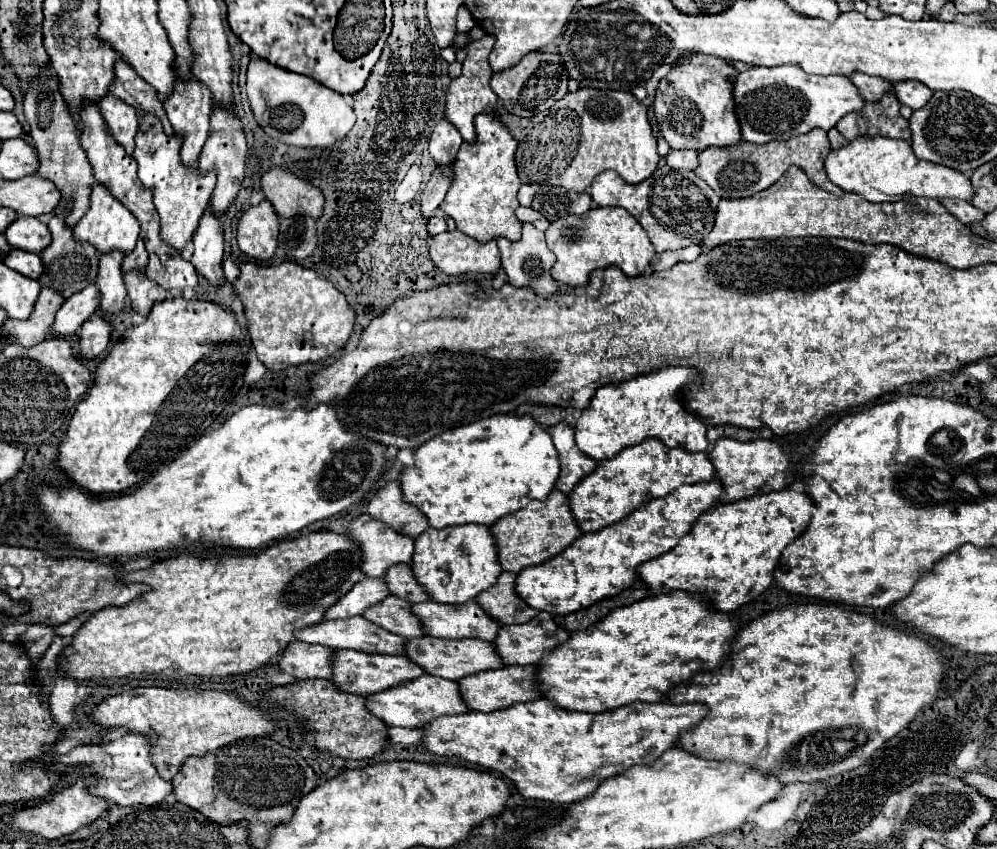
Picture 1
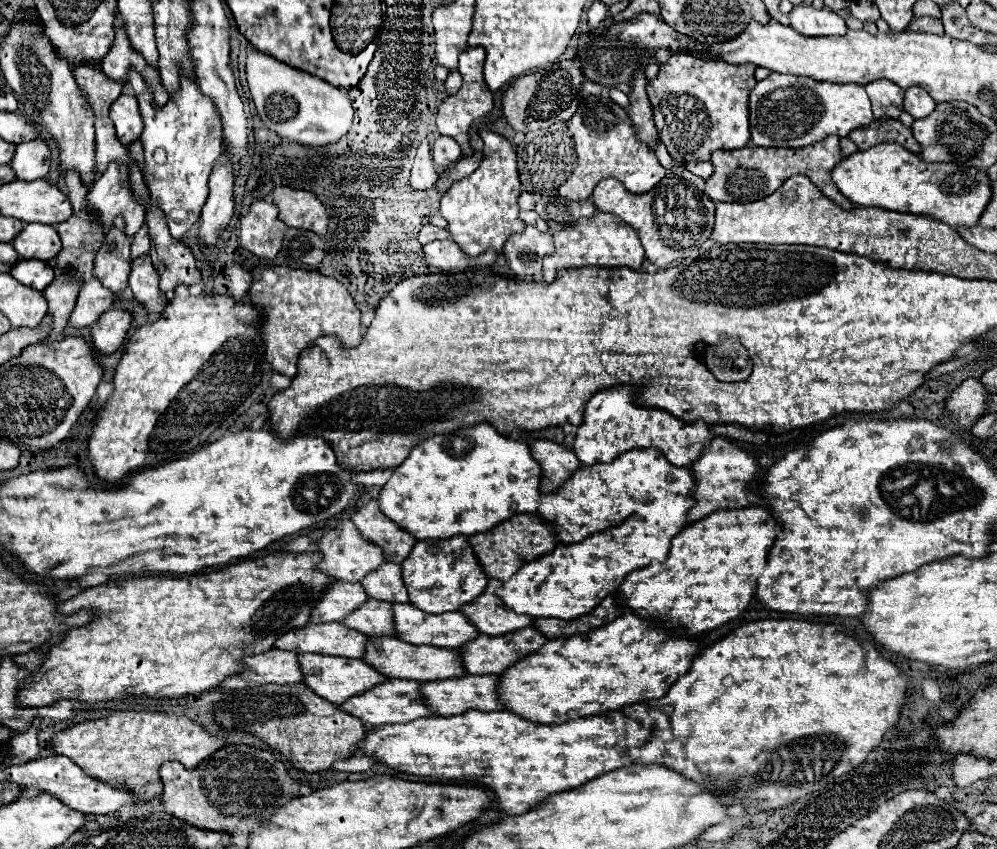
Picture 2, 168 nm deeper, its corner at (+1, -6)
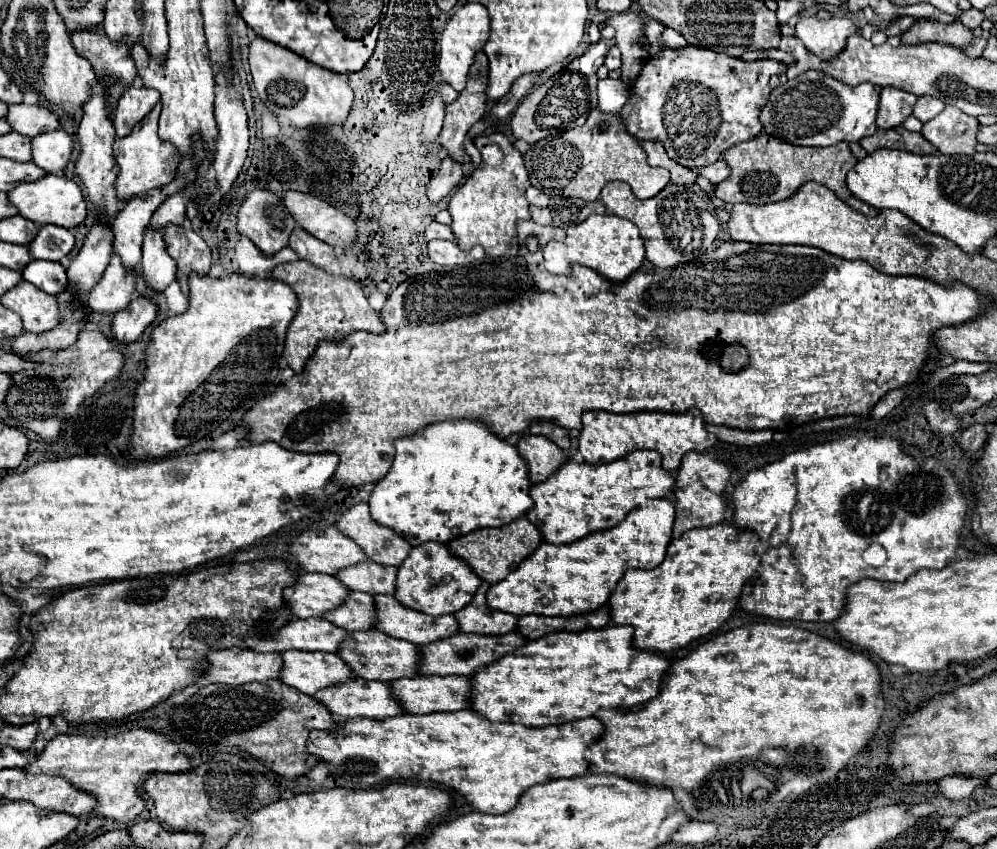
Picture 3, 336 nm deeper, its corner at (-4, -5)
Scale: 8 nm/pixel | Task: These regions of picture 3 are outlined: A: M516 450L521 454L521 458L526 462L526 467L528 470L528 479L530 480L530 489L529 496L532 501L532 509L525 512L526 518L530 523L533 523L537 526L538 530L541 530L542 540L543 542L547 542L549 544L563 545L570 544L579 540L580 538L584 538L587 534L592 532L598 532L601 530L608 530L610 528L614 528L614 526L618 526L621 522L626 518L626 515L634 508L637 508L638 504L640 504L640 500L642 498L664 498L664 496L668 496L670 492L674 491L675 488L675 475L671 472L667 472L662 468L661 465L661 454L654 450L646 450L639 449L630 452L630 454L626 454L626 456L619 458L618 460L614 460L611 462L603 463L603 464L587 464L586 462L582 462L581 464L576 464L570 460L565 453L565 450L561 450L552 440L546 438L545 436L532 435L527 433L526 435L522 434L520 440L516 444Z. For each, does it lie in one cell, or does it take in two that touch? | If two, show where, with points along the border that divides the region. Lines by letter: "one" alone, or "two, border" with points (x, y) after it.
A: two, border (569, 459), (543, 481), (531, 484)

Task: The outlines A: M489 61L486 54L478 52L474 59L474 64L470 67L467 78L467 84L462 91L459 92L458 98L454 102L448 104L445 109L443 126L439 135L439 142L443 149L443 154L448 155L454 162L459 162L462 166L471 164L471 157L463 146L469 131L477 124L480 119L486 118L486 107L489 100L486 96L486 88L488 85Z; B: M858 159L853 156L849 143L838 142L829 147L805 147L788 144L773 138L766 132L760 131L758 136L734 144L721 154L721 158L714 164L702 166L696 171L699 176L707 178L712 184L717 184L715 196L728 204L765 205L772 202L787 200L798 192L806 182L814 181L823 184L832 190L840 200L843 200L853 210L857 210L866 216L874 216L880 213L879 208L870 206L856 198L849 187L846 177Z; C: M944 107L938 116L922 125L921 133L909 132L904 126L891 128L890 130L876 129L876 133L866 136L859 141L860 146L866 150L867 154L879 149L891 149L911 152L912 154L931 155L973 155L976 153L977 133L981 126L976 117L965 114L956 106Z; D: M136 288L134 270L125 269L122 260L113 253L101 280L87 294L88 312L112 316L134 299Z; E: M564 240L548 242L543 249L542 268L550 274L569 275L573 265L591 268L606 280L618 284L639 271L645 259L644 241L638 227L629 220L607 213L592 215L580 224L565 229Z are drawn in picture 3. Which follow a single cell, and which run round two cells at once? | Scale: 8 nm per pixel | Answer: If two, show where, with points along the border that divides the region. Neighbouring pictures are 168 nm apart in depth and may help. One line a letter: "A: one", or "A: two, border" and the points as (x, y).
A: one
B: two, border (721, 156), (730, 173), (717, 185)
C: two, border (920, 133), (930, 142), (938, 152)
D: one
E: one

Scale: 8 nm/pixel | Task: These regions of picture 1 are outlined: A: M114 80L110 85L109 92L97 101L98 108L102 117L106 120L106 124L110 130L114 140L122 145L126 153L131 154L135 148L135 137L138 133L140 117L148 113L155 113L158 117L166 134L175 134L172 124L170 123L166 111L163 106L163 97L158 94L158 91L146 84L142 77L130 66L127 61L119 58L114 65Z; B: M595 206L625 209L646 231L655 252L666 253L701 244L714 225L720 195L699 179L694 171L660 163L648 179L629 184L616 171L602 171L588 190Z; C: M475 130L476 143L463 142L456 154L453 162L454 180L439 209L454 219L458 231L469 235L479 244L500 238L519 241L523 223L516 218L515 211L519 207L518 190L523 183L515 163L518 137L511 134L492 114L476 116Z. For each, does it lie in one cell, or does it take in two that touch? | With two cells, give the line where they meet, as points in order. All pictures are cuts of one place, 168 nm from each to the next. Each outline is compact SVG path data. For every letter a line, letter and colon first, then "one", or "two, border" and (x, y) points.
A: two, border (108, 92), (121, 98), (140, 116)
B: one
C: one

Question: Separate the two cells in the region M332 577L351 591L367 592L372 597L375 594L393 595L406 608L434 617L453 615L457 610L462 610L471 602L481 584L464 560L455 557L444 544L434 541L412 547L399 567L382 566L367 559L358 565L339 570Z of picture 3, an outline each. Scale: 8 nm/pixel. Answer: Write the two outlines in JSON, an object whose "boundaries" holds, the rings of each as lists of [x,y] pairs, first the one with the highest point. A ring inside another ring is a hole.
{"boundaries":[[[[425,542],[410,549],[410,553],[397,567],[394,598],[406,608],[428,616],[453,615],[471,602],[481,581],[464,560],[439,542]]],[[[368,559],[332,575],[349,590],[367,592],[372,597],[375,594],[394,595],[396,576],[397,567],[382,566]]]]}

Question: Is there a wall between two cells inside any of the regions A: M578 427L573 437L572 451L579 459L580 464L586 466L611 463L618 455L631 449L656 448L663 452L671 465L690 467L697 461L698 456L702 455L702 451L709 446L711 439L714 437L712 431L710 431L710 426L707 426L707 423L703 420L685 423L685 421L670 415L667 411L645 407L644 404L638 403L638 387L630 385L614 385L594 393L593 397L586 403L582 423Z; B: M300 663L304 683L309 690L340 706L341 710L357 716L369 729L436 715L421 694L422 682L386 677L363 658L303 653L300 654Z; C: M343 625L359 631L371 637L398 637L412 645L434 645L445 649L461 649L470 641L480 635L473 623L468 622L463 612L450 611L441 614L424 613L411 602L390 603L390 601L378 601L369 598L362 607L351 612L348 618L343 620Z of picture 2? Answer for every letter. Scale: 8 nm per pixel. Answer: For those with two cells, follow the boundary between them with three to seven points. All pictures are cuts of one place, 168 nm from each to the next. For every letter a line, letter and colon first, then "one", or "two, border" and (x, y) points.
A: one
B: two, border (389, 679), (381, 681), (361, 694), (355, 694), (340, 706)
C: two, border (394, 604), (392, 606), (392, 613), (394, 630), (397, 636)

